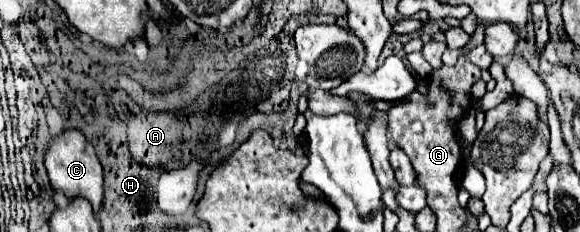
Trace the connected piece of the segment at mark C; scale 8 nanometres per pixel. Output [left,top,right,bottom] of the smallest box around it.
[45,130,103,216]

